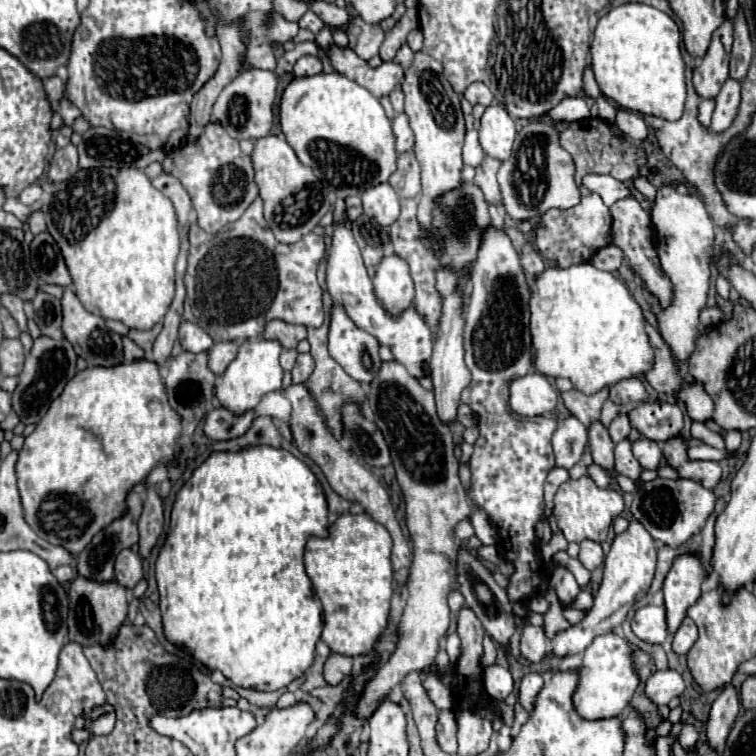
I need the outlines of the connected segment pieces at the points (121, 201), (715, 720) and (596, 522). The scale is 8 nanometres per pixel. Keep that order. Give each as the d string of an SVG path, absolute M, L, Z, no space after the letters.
M95 168L95 170L79 170L73 178L63 180L59 184L53 186L53 200L49 204L49 210L45 214L47 220L47 232L55 238L55 242L59 244L65 264L69 268L69 274L73 278L73 286L75 286L75 294L79 296L81 304L87 310L93 310L93 314L101 314L101 318L109 318L109 320L119 320L129 328L137 328L137 330L151 330L163 316L165 310L169 308L169 302L173 300L175 294L175 260L179 254L179 234L177 234L177 216L173 214L173 204L169 202L169 198L165 198L147 178L147 174L143 170L137 168Z
M725 686L717 700L713 702L709 710L709 720L707 720L707 744L715 752L723 752L727 734L737 718L741 704L737 698L737 690L733 686Z
M583 476L579 480L567 480L559 486L559 492L555 496L555 508L553 514L557 518L559 530L567 538L567 542L581 542L581 540L593 540L593 542L605 542L609 526L615 516L623 512L623 494L617 488L597 488L597 484Z

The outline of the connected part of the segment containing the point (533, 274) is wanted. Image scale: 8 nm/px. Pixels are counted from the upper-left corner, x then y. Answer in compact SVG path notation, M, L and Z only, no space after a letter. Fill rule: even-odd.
M525 244L525 246L523 246L521 264L523 264L523 270L525 270L525 274L529 276L529 280L535 280L535 278L545 270L543 258L537 254L537 250L535 250L531 244Z

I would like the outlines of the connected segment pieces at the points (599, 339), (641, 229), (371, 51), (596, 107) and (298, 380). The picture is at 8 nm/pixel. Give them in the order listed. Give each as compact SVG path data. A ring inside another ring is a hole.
M591 262L587 264L577 264L577 266L569 266L565 270L561 268L547 268L539 278L537 278L537 286L539 286L539 292L533 292L531 294L531 336L533 336L533 348L537 352L537 358L535 358L535 364L537 364L537 370L545 376L553 376L553 378L569 378L573 382L573 386L583 392L583 394L595 394L611 384L617 384L619 380L627 380L627 378L637 378L641 374L647 374L651 368L653 368L653 348L651 348L651 342L649 342L649 336L645 332L645 316L641 312L641 306L635 302L635 298L629 294L627 286L617 278L613 276L611 272L603 272L603 270L597 270Z
M627 196L617 200L611 206L611 218L613 218L613 244L619 246L623 250L623 254L629 260L631 272L635 272L635 276L641 278L643 288L657 298L661 308L667 308L673 300L673 286L671 280L667 278L667 274L661 268L659 256L657 256L657 248L653 244L653 222L651 222L651 214L639 204L639 200L635 196Z
M357 16L347 24L347 36L349 36L351 50L361 58L371 60L379 52L385 32L379 24L367 24Z
M599 96L595 100L595 104L591 106L591 118L601 118L601 120L613 124L615 122L615 114L617 114L617 108L605 96Z
M299 354L297 360L295 360L295 366L291 370L293 384L303 384L311 376L313 368L315 368L315 362L313 362L311 354Z

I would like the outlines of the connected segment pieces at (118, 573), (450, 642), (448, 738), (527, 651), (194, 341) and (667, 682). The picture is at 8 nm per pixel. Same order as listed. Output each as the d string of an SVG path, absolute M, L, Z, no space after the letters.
M121 550L115 560L115 580L125 588L133 588L141 578L143 578L141 558L133 550Z
M449 634L447 640L445 640L445 650L451 658L451 662L457 660L457 654L459 654L459 636L457 634Z
M451 710L439 712L439 722L435 730L437 730L437 740L439 740L441 750L447 754L455 754L457 752L457 724Z
M525 624L521 634L521 654L529 662L543 662L547 658L547 638L541 626Z
M181 322L179 342L181 342L183 350L187 350L187 352L207 352L213 346L211 336L203 328L199 328L197 324L191 324L191 322Z
M668 666L665 670L657 670L651 674L645 688L649 698L653 698L657 705L668 705L671 698L683 694L685 684L683 678Z

